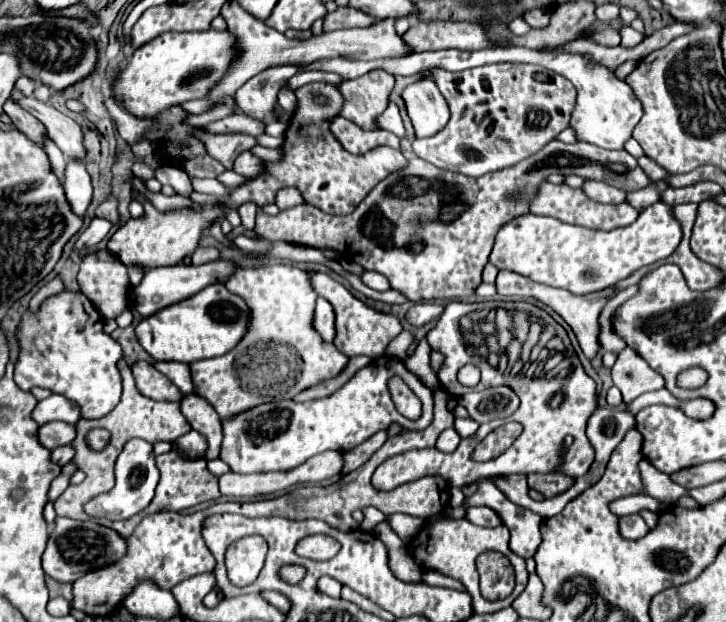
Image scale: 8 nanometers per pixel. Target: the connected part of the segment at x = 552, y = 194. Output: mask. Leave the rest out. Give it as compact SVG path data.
M543 182L535 200L531 202L533 214L543 214L543 216L555 216L563 222L571 224L581 224L587 228L599 228L599 230L613 230L621 224L631 224L635 220L635 208L627 202L621 204L601 204L593 202L581 188L571 188L571 186L557 186L551 182Z

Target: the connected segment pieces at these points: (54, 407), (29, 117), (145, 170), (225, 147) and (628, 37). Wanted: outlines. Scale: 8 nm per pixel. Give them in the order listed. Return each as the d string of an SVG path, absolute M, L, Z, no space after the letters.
M51 394L49 398L41 400L37 404L37 408L33 410L33 420L43 426L47 422L53 422L53 420L63 420L63 422L69 422L69 424L77 424L77 420L81 418L81 408L67 400L65 396L57 396L57 394Z
M7 100L7 102L5 102L5 112L9 114L9 118L11 118L13 124L17 126L17 130L23 132L29 140L33 140L33 142L37 142L37 144L43 142L45 126L43 126L33 114L29 114L23 106L17 106L17 102Z
M135 162L135 164L131 166L131 172L133 172L137 178L141 178L143 182L147 182L149 178L155 176L155 170L153 170L151 166L145 166L143 162Z
M225 132L225 134L205 134L203 142L207 146L207 154L219 160L225 168L233 168L233 160L239 152L249 150L257 144L257 140L249 134L241 132Z
M623 26L621 30L621 46L637 46L643 40L643 32L631 28L631 26Z

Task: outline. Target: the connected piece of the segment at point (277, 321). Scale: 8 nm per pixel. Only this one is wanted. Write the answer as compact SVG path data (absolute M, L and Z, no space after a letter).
M289 264L237 268L225 286L229 292L243 296L251 306L249 330L229 354L191 364L197 394L203 396L221 418L231 418L263 402L291 400L301 390L337 376L345 368L349 358L333 344L323 342L311 326L317 294L305 270Z

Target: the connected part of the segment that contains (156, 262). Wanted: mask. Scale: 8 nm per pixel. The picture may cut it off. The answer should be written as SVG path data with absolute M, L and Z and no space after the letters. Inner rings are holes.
M153 206L145 208L143 218L131 218L125 222L109 240L109 252L119 258L125 266L141 266L143 270L149 268L159 268L159 266L173 266L179 264L185 256L193 254L201 230L207 228L213 220L223 218L219 208L207 208L207 210L177 210L177 212L167 212L161 214Z

